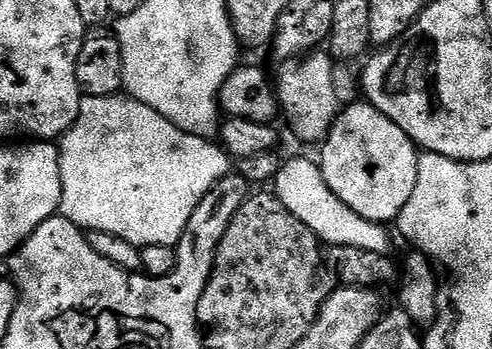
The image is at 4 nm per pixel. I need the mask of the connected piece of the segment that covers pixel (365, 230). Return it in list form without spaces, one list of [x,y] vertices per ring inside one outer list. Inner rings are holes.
[[[305,157],[299,161],[299,173],[276,174],[279,196],[282,205],[291,211],[300,222],[316,234],[319,241],[326,246],[351,246],[362,251],[377,252],[382,255],[390,252],[389,235],[380,222],[363,219],[341,199],[339,199],[328,184],[325,183],[324,170],[316,160]]]

